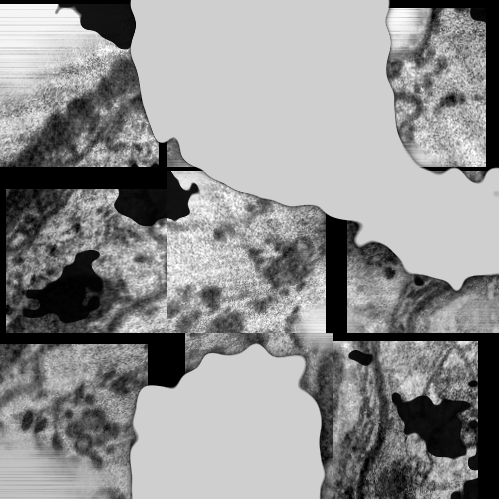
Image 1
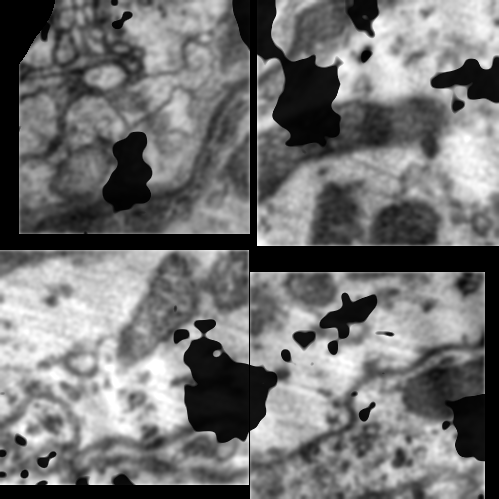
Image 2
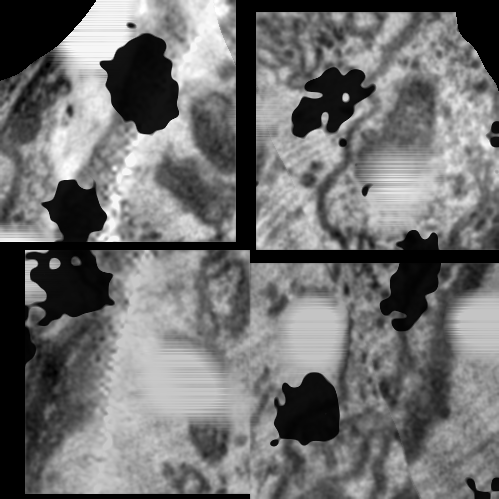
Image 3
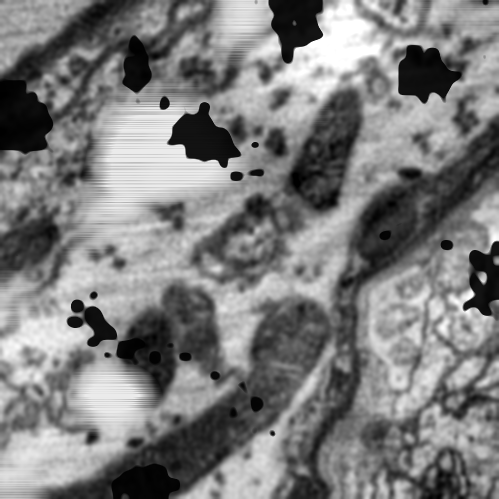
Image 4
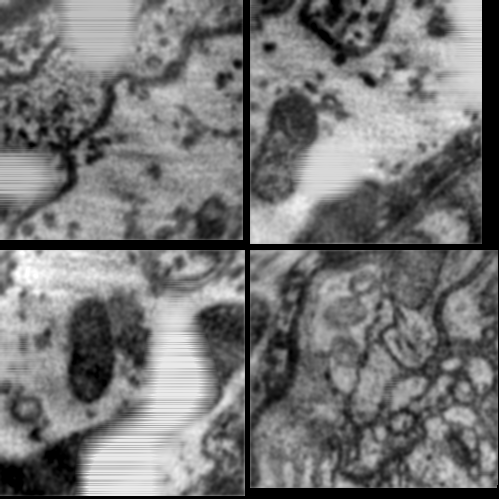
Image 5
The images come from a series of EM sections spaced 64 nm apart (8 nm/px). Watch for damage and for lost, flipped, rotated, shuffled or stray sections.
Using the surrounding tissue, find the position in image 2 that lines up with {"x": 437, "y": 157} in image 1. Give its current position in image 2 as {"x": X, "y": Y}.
{"x": 66, "y": 317}

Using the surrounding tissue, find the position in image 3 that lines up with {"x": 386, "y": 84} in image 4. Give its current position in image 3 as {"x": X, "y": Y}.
{"x": 185, "y": 489}

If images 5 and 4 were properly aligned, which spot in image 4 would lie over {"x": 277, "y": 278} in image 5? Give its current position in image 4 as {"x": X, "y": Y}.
{"x": 329, "y": 286}

